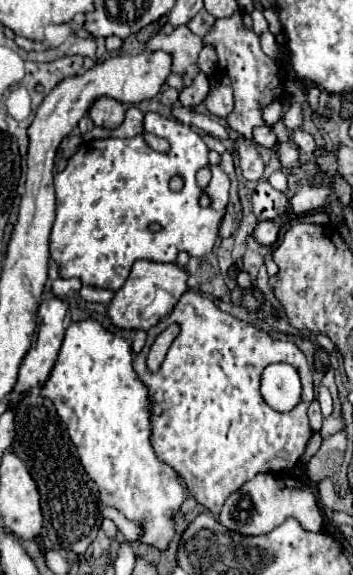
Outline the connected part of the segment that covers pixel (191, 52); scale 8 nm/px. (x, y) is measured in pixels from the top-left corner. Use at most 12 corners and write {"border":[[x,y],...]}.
{"border":[[187,26],[171,34],[157,32],[145,42],[147,52],[171,56],[171,72],[185,88],[199,74],[203,44]]}

